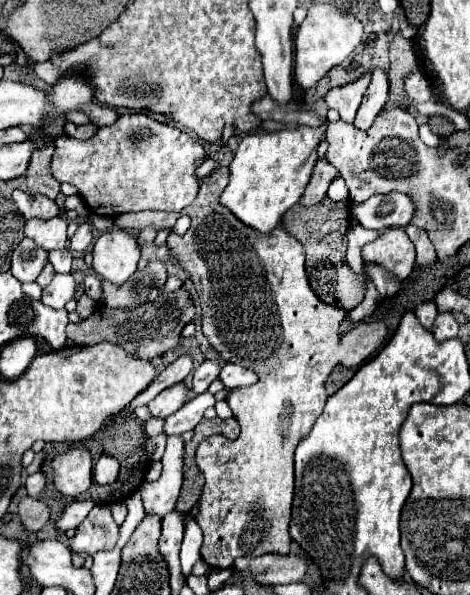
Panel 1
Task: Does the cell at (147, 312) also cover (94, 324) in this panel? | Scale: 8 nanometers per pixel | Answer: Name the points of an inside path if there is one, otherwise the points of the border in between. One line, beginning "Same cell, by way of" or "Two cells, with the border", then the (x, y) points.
Same cell, by way of (145, 317)

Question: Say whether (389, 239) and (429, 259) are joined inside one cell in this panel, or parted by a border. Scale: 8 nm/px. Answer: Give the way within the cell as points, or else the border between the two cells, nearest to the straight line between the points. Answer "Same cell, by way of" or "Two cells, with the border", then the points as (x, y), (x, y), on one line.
Two cells, with the border (405, 228), (405, 231), (407, 232), (409, 239), (412, 241), (412, 244), (415, 246), (416, 249), (416, 270)

